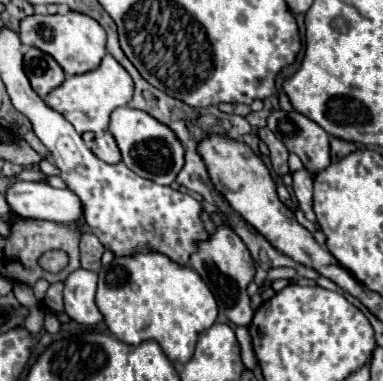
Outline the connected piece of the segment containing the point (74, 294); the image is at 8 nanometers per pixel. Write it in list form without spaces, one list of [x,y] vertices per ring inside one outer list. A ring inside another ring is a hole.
[[[78,269],[68,275],[64,285],[64,311],[80,325],[98,325],[104,321],[94,297],[96,297],[96,273]]]

